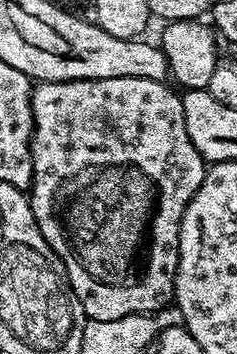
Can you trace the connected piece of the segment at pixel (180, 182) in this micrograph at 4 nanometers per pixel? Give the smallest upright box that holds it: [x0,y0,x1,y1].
[28,78,208,322]

